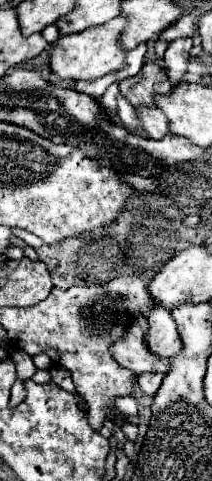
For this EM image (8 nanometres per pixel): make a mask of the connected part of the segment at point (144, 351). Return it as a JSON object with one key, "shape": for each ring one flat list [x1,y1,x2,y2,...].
{"shape":[[138,315,130,325,130,331,126,333,126,337,110,347,110,353,122,367,134,371,136,375,168,373,170,363,158,357,156,353,150,353,150,347,146,345,146,329,148,329,146,317]]}

